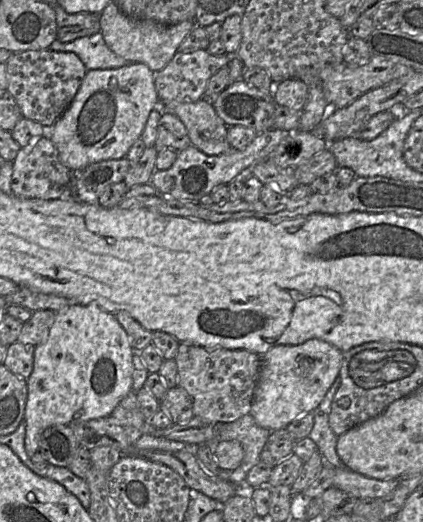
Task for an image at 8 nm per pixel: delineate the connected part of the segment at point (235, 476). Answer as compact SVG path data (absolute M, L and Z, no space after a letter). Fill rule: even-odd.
M252 415L223 424L214 424L214 440L202 445L212 447L221 441L238 441L244 449L244 458L235 470L219 470L217 476L235 486L245 486L248 472L260 461L260 454L271 431L259 426Z

